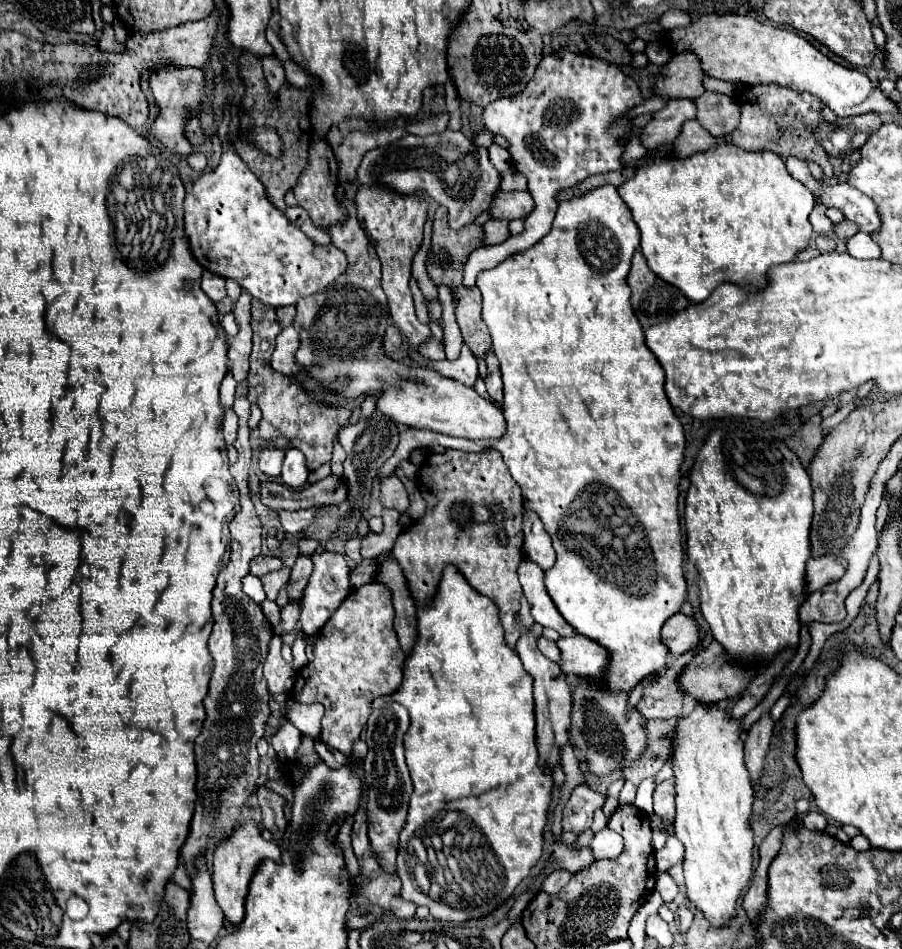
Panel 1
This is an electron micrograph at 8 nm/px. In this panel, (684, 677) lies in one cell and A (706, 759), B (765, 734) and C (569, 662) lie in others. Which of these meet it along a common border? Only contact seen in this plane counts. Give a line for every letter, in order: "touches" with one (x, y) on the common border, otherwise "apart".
A: touches (706, 703)
B: apart
C: apart

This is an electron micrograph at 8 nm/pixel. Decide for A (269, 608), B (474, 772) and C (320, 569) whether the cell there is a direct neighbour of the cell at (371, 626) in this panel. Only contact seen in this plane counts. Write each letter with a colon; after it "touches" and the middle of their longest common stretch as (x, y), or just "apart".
A: apart
B: touches (402, 676)
C: touches (335, 610)

